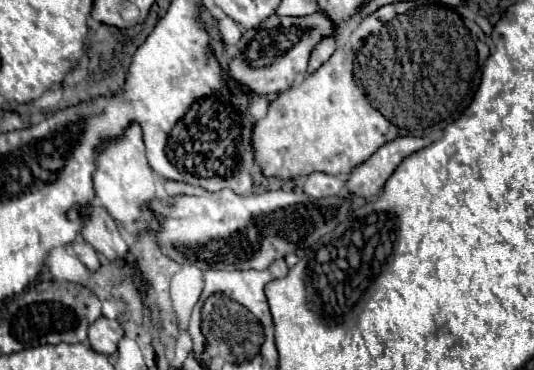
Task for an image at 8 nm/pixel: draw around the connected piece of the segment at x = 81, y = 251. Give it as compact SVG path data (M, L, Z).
M77 241L77 243L69 245L69 247L67 247L67 251L69 251L71 255L75 255L77 259L81 259L81 261L91 269L91 271L97 271L97 269L101 267L99 257L97 257L97 253L95 253L95 249L93 249L91 245L87 245L85 241Z

